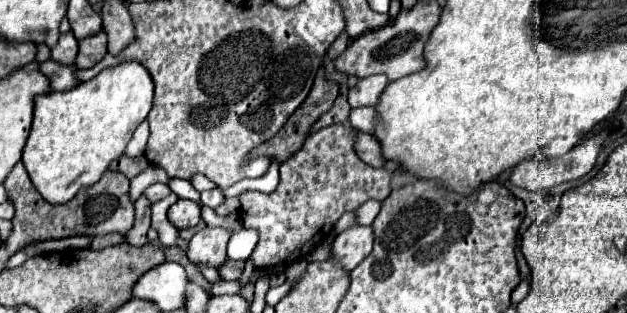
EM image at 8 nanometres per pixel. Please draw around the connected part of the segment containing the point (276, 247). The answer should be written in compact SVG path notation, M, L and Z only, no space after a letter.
M334 124L334 126L326 126L318 132L308 134L304 146L280 166L280 182L272 194L248 190L238 196L240 200L238 216L242 220L242 226L260 230L260 240L256 250L250 256L250 262L256 268L262 268L268 272L282 272L284 266L288 266L290 262L302 260L316 244L320 244L326 238L326 234L332 232L334 224L344 212L356 210L366 200L384 200L390 194L390 176L392 176L390 170L372 168L356 156L354 132L348 124Z

